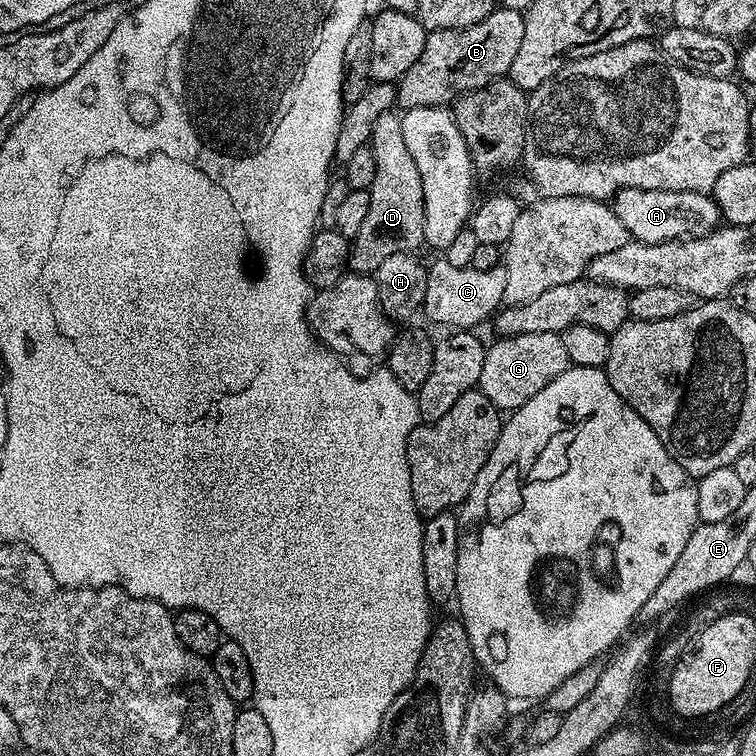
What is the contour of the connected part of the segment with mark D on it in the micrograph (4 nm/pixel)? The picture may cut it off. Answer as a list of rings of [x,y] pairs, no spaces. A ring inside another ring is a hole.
[[[395,111],[382,113],[374,122],[370,147],[374,154],[374,182],[368,187],[370,194],[370,211],[362,222],[362,230],[350,241],[348,267],[356,274],[374,274],[390,254],[412,252],[424,244],[424,195],[422,194],[422,174],[418,174],[418,166],[414,157],[406,147],[402,138],[402,122]]]

